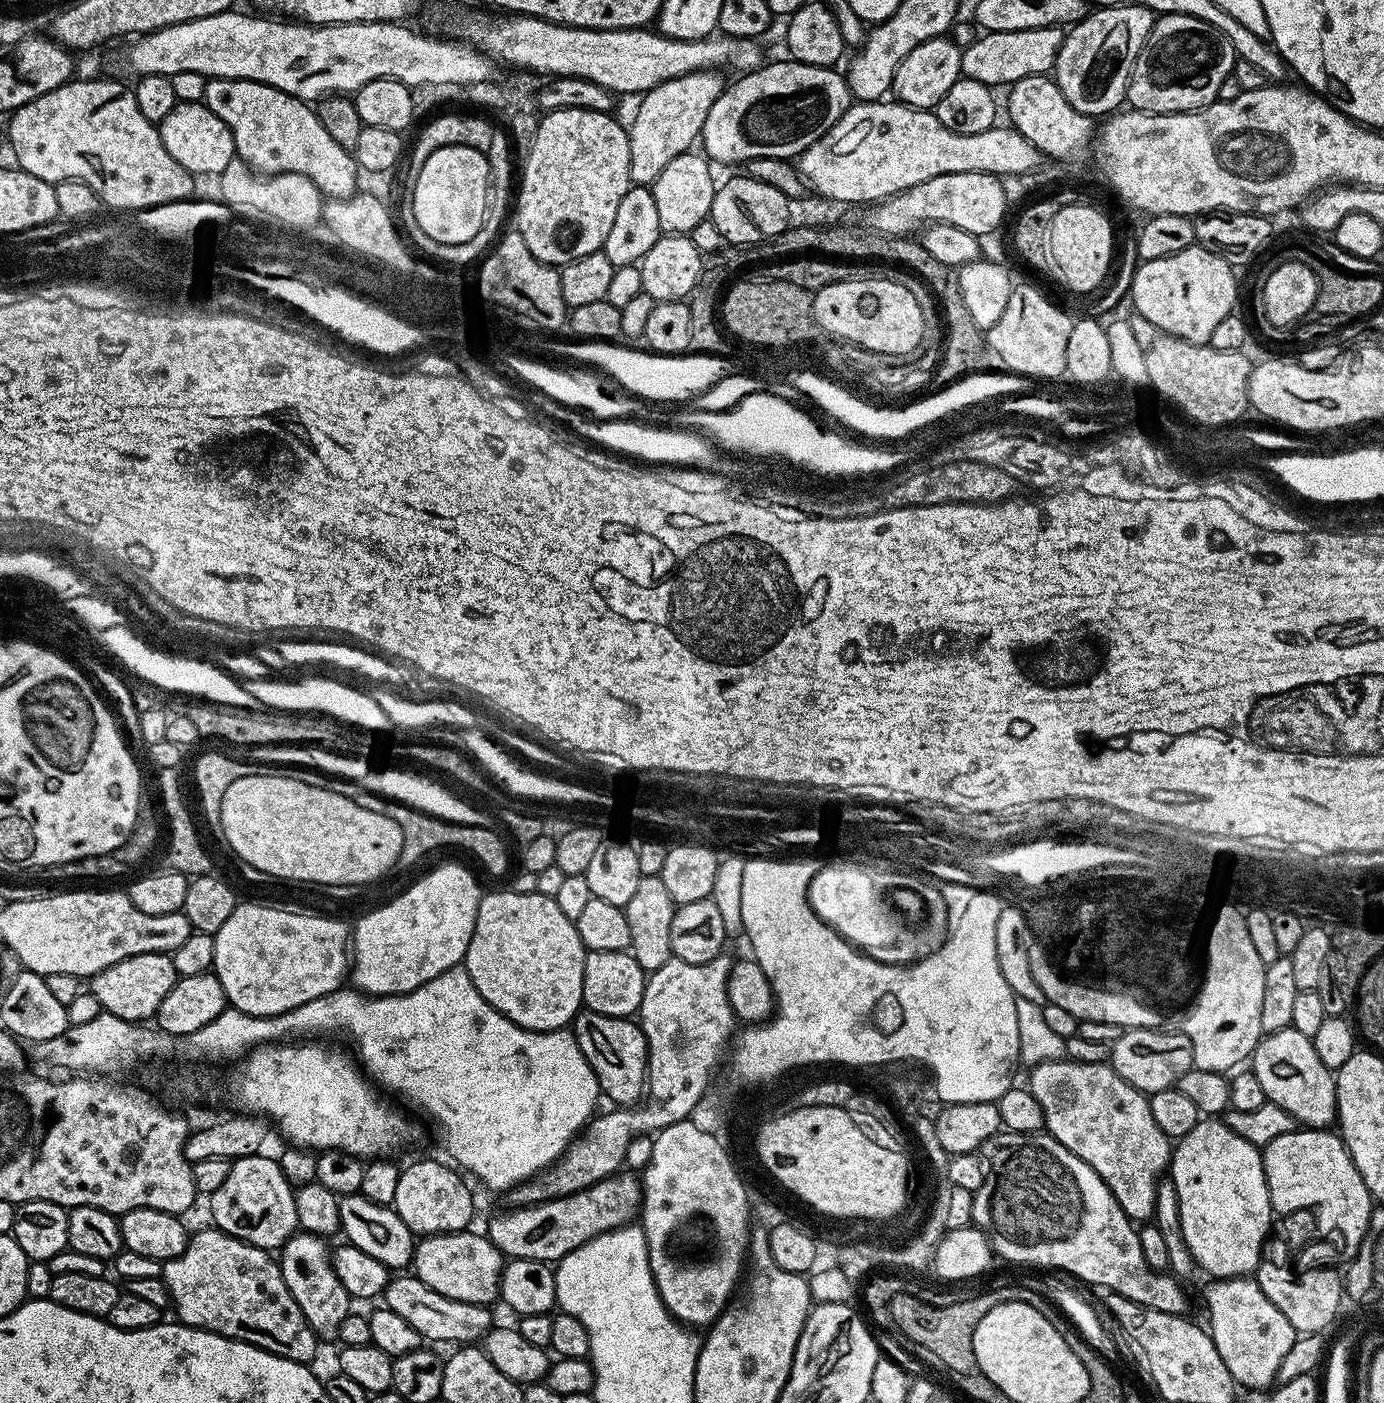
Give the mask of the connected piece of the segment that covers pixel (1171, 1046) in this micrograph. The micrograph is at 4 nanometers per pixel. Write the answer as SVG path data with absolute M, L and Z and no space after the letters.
M1130 1028L1121 1031L1112 1045L1112 1069L1130 1086L1140 1092L1151 1094L1158 1090L1175 1088L1178 1078L1194 1065L1190 1038L1179 1030L1164 1032L1160 1028Z

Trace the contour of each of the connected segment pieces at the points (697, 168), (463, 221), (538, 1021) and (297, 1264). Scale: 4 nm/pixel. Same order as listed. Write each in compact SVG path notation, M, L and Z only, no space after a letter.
M689 150L678 154L678 158L674 158L666 166L666 170L662 170L662 174L658 174L658 178L650 185L654 194L654 202L658 209L658 222L660 223L660 231L664 234L691 234L694 226L698 226L698 222L709 219L712 215L712 203L716 197L718 187L717 181L712 181L713 165L699 151Z
M446 146L434 150L434 154L424 157L424 165L412 187L410 213L416 224L432 239L433 245L461 244L470 242L478 234L484 221L484 212L488 208L488 158L485 153L470 146Z
M492 892L481 895L478 906L478 918L474 922L474 934L470 938L470 946L466 950L462 967L470 974L474 986L478 986L478 994L490 1002L503 1016L510 1018L518 1026L529 1028L531 1032L554 1032L571 1025L575 1021L577 1012L581 1011L584 999L582 998L582 970L584 969L584 953L586 949L582 938L578 934L575 923L558 910L558 902L551 895L543 896L540 892Z
M297 1231L278 1252L278 1263L282 1278L286 1278L286 1287L294 1294L294 1302L306 1314L306 1322L316 1331L321 1341L335 1341L340 1335L342 1322L346 1322L348 1313L353 1311L354 1301L348 1295L346 1286L338 1280L338 1274L332 1269L332 1256L329 1241L323 1236L312 1236L309 1232Z

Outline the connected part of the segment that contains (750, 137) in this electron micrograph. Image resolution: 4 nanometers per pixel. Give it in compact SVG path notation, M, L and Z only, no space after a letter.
M784 58L781 64L768 62L752 72L743 73L733 84L731 81L725 87L714 106L710 106L710 114L706 114L699 138L699 143L704 144L703 155L717 165L743 165L754 158L787 160L799 157L811 144L818 142L818 138L825 136L854 103L847 79L836 71L835 67L819 68Z

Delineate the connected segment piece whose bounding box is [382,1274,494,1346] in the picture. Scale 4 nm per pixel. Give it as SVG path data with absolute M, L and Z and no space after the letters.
M414 1274L393 1275L384 1289L382 1304L394 1310L394 1314L399 1314L405 1322L410 1322L425 1341L453 1340L453 1345L468 1346L483 1341L494 1327L491 1307L446 1298L446 1294L438 1294L438 1290L430 1290L430 1286L423 1284Z

